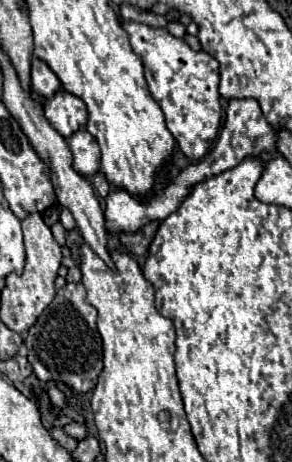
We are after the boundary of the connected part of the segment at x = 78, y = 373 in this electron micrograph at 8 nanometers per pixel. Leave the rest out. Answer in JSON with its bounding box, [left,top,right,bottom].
[25,283,103,393]

